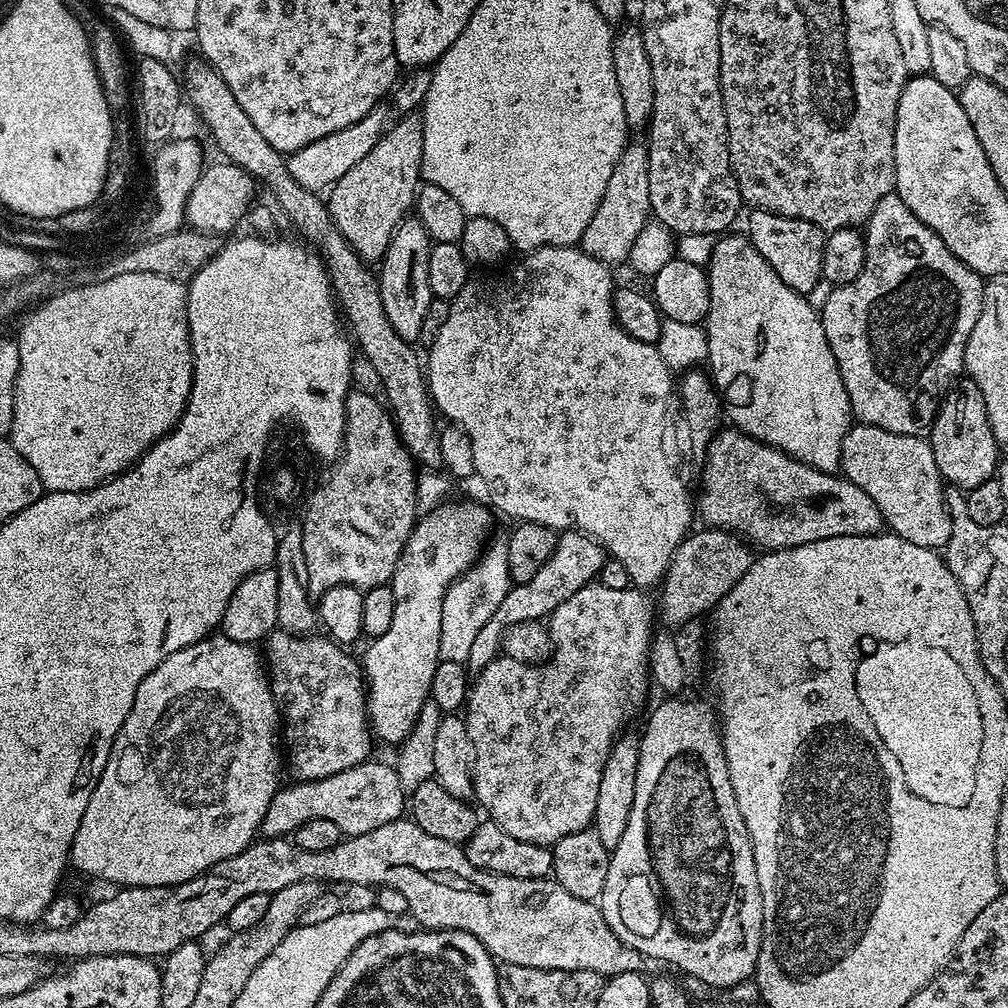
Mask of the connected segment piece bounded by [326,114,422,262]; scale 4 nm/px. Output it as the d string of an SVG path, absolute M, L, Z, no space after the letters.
M416 114L405 115L398 119L396 125L384 133L384 137L358 162L347 174L342 174L338 182L332 185L326 196L328 214L336 224L337 230L348 240L348 245L354 251L362 254L365 261L379 262L384 258L384 251L390 246L394 230L400 225L400 221L405 219L404 212L413 207L416 199L416 190L422 183L420 175L420 155L422 154L422 122L420 116Z

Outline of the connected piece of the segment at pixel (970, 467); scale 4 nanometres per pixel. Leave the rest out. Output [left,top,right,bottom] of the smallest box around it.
[930,382,998,490]

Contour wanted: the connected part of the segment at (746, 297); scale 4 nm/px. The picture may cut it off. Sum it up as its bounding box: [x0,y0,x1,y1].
[706,234,854,472]

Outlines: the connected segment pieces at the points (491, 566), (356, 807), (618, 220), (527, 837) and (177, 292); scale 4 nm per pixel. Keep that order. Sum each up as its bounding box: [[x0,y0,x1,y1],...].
[[440,539,513,664],[260,758,406,838],[578,143,650,266],[462,582,654,846],[10,273,192,492]]

